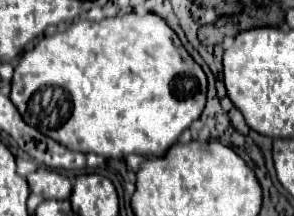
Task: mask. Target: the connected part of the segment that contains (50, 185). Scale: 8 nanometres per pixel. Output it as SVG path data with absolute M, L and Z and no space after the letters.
M37 169L35 173L29 173L27 183L29 183L31 193L41 195L43 199L71 197L71 181L53 169Z

